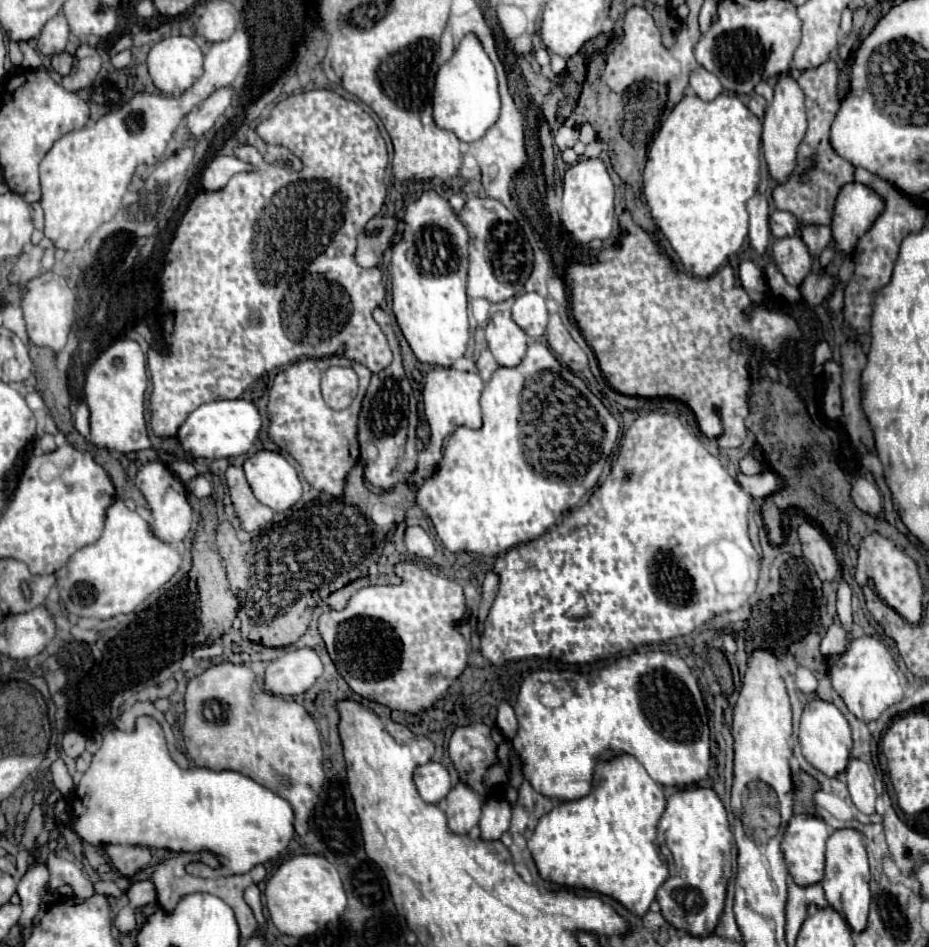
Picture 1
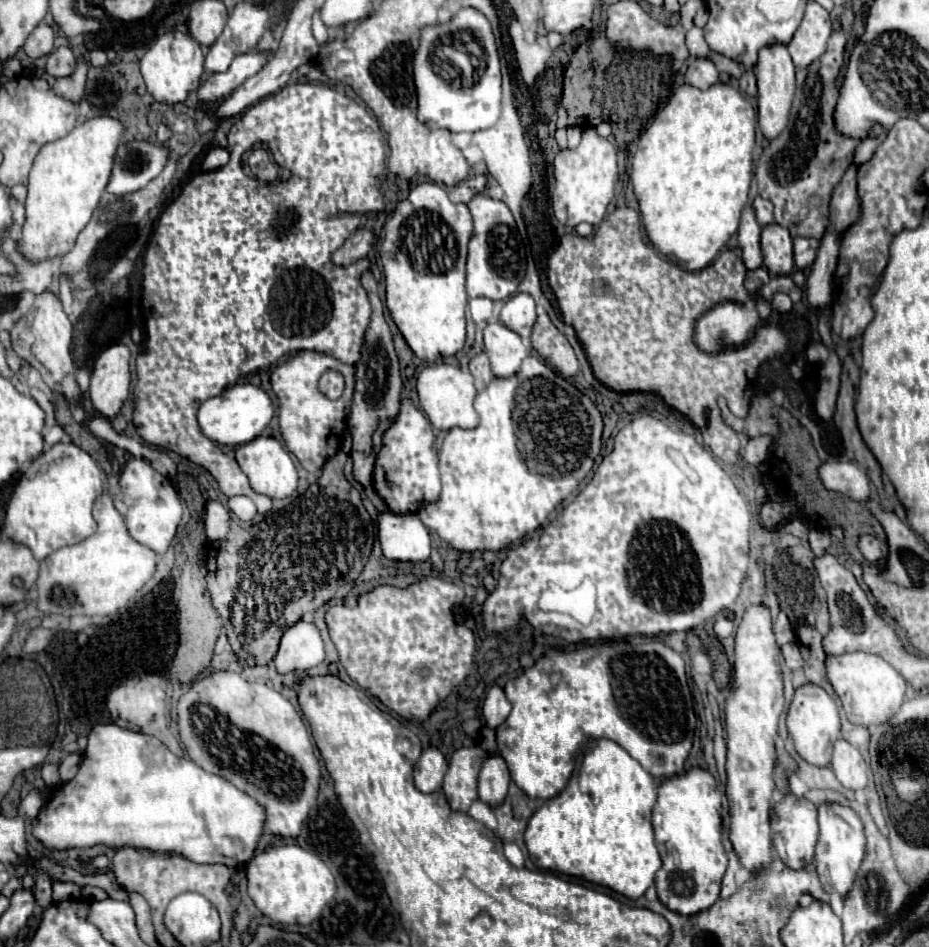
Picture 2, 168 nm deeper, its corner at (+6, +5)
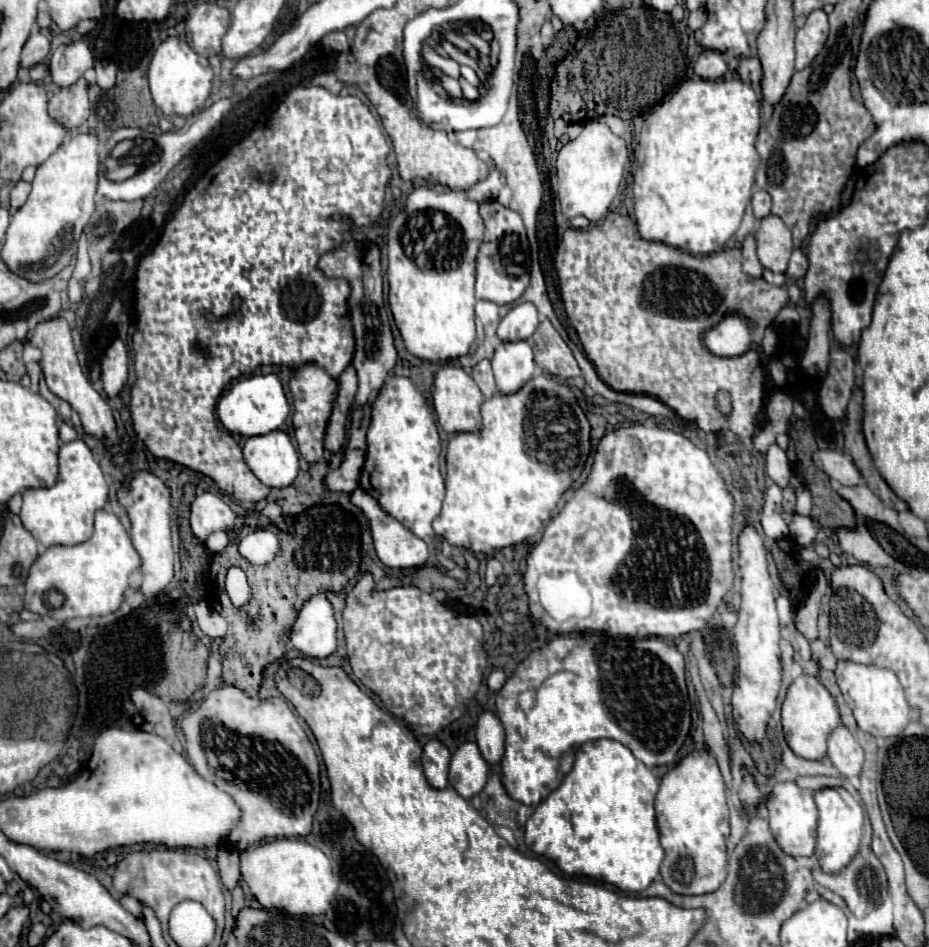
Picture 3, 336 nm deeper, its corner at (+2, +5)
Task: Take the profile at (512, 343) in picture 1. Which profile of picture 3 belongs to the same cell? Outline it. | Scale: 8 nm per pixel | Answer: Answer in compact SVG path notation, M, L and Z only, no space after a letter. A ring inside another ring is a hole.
M528 341L500 343L492 357L492 369L500 393L518 391L528 379L536 375L532 347Z

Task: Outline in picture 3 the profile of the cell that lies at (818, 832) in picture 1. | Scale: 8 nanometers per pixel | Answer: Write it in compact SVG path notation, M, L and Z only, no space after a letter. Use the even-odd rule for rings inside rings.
M778 783L774 785L772 793L766 801L768 817L770 817L770 831L776 843L794 857L810 857L816 847L816 823L818 823L818 809L814 803L814 795L810 791L800 789L796 783Z

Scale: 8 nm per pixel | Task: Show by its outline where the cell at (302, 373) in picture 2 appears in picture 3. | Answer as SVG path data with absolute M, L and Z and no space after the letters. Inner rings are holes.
M304 363L302 367L292 371L288 385L292 391L292 401L294 401L292 423L294 423L294 433L298 441L298 451L308 463L316 463L324 455L324 435L326 435L332 407L338 395L338 379L332 377L326 369L318 367L316 363Z

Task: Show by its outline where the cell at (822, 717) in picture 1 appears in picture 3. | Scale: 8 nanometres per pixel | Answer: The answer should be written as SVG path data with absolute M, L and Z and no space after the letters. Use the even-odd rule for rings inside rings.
M800 675L798 679L794 679L782 703L782 729L790 749L804 759L820 761L826 757L826 739L830 737L830 731L834 731L834 727L838 725L838 705L836 699L828 693L828 689L812 675Z

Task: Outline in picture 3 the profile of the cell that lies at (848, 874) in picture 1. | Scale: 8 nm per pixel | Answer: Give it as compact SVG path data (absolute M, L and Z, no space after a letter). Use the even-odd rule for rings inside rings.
M820 789L814 793L816 805L818 805L818 861L824 873L838 875L842 873L854 859L860 847L862 839L862 827L864 827L864 813L858 801L846 791L846 789Z

